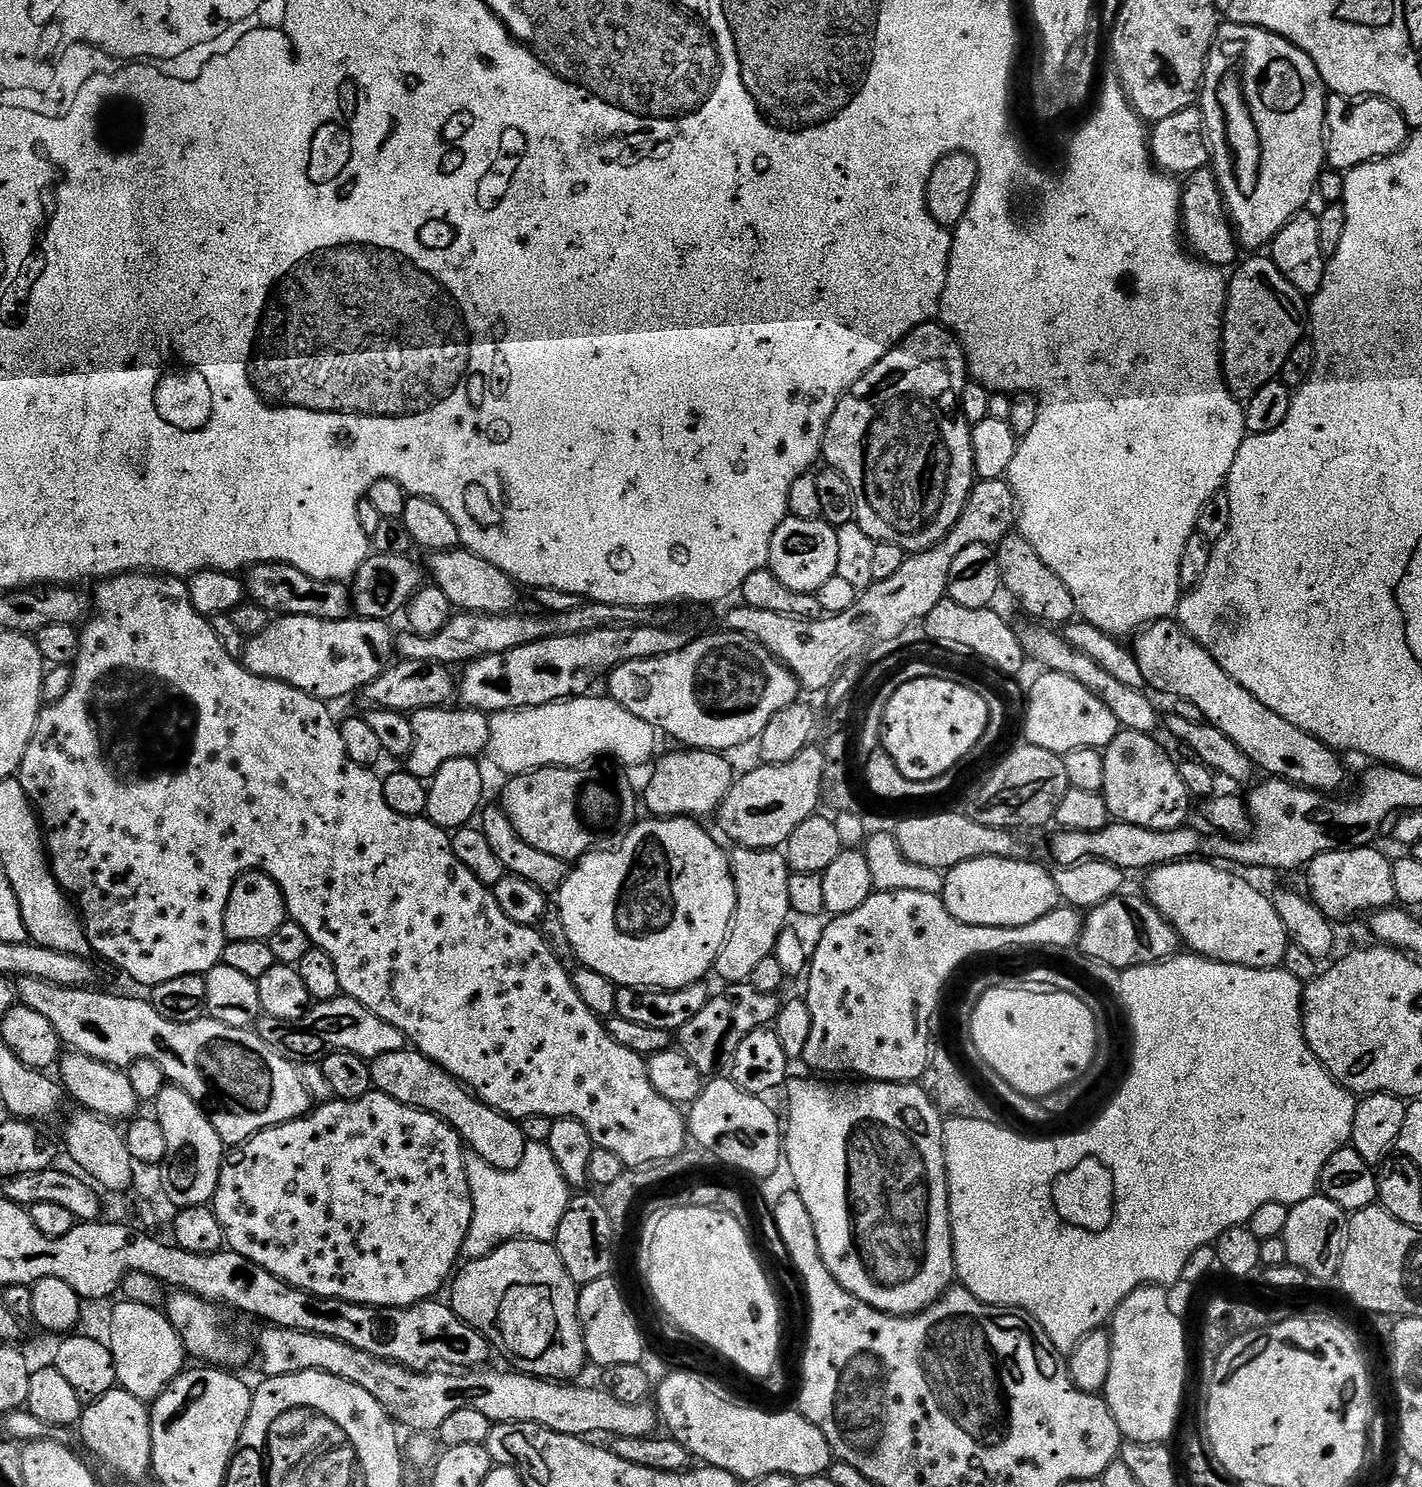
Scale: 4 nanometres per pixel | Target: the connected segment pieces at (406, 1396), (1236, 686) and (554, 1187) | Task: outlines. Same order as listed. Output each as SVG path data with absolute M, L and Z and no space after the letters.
M265 1327L260 1336L260 1364L264 1367L263 1375L289 1376L299 1372L325 1372L334 1374L334 1378L342 1378L346 1382L354 1382L354 1386L362 1386L378 1406L400 1428L408 1428L415 1432L439 1433L446 1418L458 1414L458 1410L469 1408L478 1410L493 1425L497 1424L541 1424L543 1428L554 1430L558 1434L592 1438L595 1432L605 1432L608 1438L625 1436L626 1438L642 1438L653 1435L658 1428L658 1413L651 1403L623 1404L614 1398L614 1394L605 1392L603 1387L575 1388L572 1382L542 1380L538 1376L528 1376L525 1372L507 1370L508 1372L484 1372L488 1370L409 1370L403 1364L391 1364L388 1360L378 1358L374 1354L366 1354L366 1350L358 1350L338 1338L330 1338L322 1334L310 1334L302 1330L289 1328Z
M1175 619L1155 620L1135 633L1130 647L1142 666L1142 678L1153 693L1161 692L1172 700L1185 700L1202 710L1205 721L1212 724L1242 754L1252 759L1253 765L1272 778L1289 780L1300 788L1336 794L1344 784L1344 764L1333 749L1318 738L1298 730L1294 722L1286 722L1282 714L1274 714L1270 706L1258 702L1250 690L1243 688Z
M529 1144L522 1162L514 1170L492 1168L473 1152L465 1155L464 1165L472 1195L472 1221L462 1253L465 1261L486 1258L486 1254L507 1240L555 1241L562 1214L566 1214L570 1189L547 1144Z

